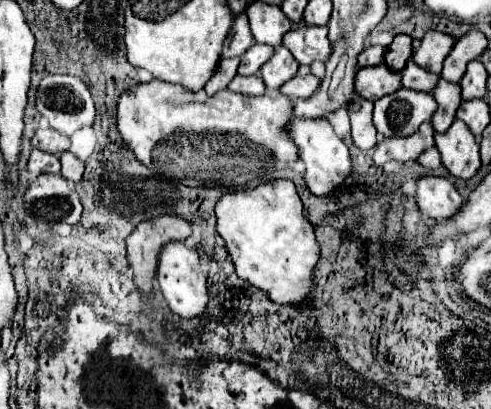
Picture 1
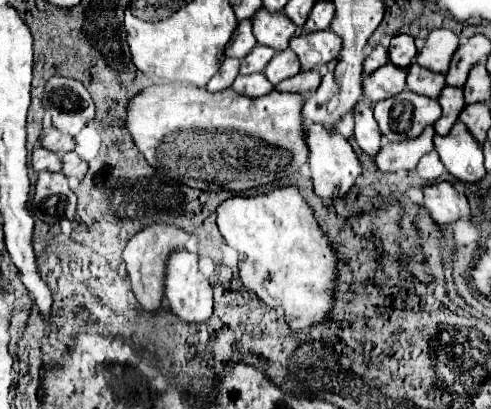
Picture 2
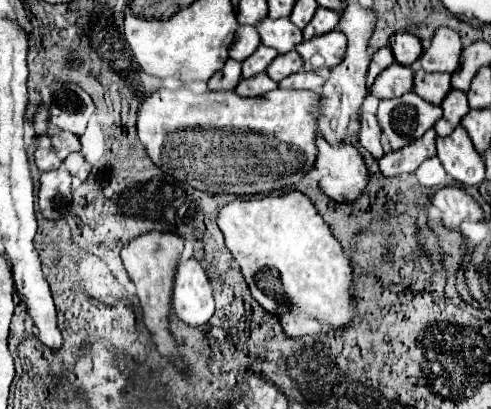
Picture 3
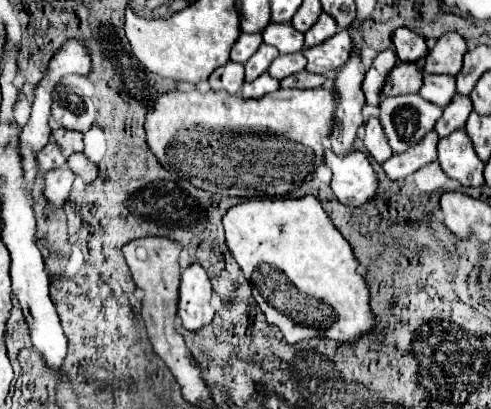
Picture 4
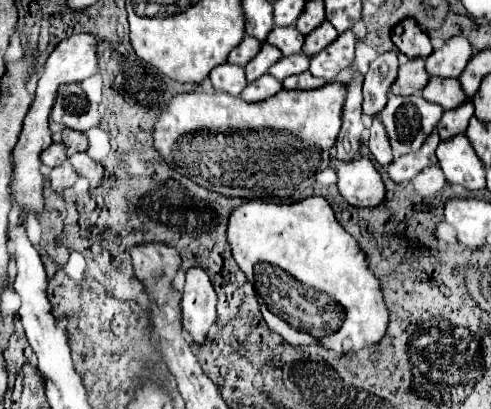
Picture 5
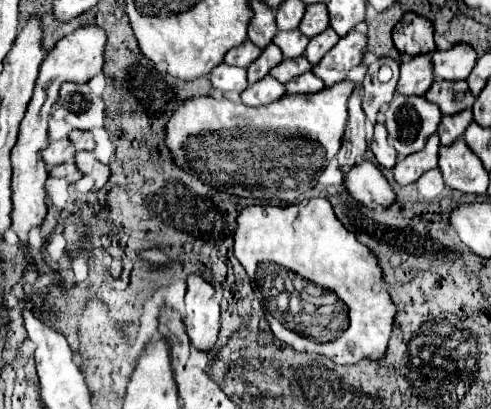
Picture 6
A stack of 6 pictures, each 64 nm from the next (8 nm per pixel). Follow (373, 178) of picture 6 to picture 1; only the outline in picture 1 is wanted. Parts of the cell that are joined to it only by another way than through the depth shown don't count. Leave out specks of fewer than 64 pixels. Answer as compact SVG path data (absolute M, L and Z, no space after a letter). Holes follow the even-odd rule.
M294 118L292 124L288 126L288 132L296 142L296 146L300 148L300 158L306 164L306 182L312 194L328 196L352 174L352 160L350 160L348 146L342 142L340 136L336 136L328 120Z

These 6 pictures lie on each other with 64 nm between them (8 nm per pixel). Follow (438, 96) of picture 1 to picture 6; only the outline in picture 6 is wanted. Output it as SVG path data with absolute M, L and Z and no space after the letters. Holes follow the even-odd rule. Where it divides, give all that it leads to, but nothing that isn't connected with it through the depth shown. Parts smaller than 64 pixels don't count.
M472 110L460 112L460 116L444 116L440 122L440 128L438 128L440 144L442 146L454 144L454 140L458 140L464 134L464 130L468 128L470 122L472 122Z

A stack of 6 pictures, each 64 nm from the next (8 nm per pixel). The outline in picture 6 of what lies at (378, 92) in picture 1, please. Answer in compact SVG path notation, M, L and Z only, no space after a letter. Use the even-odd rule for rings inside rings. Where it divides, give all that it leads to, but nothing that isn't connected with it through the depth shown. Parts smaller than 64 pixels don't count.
M420 54L400 64L400 80L396 88L400 94L424 96L432 84L434 84L434 68L430 54Z

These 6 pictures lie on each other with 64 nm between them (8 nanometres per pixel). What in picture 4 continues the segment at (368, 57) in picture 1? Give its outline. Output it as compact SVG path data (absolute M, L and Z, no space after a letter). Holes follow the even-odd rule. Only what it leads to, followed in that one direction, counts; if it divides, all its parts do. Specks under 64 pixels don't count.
M390 48L384 50L384 52L380 52L374 58L374 62L372 62L372 66L366 72L366 78L362 82L362 90L364 90L364 96L366 96L366 104L368 106L376 106L376 108L380 106L382 86L384 86L388 74L390 74L390 70L396 66L396 62L398 62L398 56Z

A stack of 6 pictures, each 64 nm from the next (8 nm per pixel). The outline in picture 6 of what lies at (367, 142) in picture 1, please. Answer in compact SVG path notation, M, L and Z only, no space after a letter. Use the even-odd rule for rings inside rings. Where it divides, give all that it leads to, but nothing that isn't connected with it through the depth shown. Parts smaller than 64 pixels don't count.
M376 124L374 126L374 138L370 142L370 148L378 160L380 166L384 168L394 168L398 152L388 144L388 132L384 128L384 124Z

